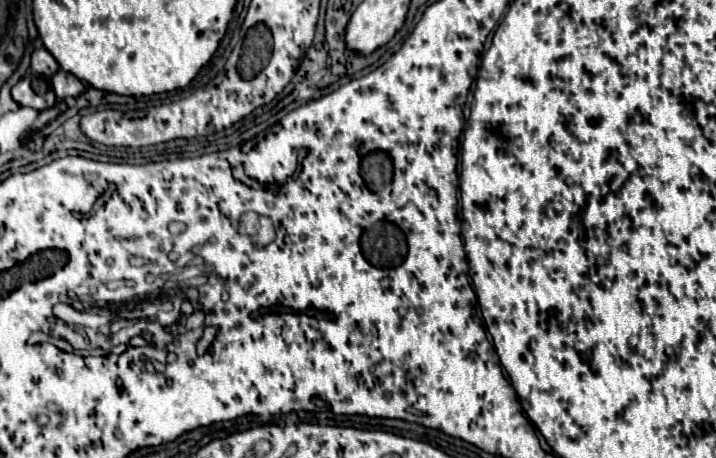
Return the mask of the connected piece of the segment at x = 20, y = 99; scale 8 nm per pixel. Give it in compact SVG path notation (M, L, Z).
M26 75L26 77L22 77L22 79L14 85L14 89L12 89L14 101L20 103L20 105L24 105L24 107L34 107L34 109L38 109L38 111L46 109L46 99L40 97L40 95L36 95L36 93L32 91L30 83L32 83L32 77Z

